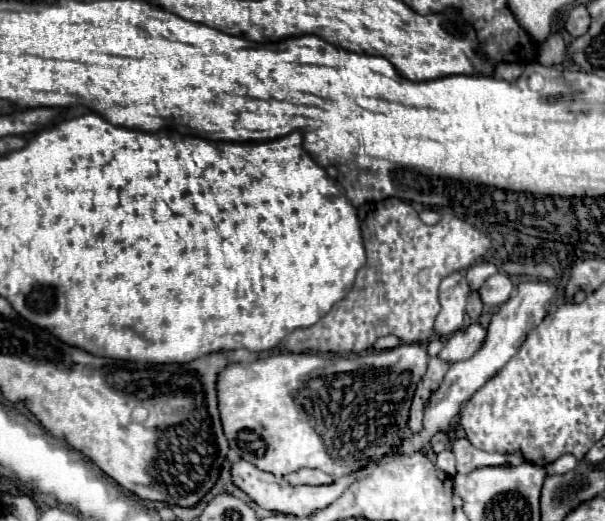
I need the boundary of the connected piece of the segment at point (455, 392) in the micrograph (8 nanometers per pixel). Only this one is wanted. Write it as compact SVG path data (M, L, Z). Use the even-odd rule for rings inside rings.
M521 282L517 286L517 294L511 296L491 318L489 324L489 336L485 340L485 348L481 348L477 352L477 356L463 360L463 362L455 362L449 372L445 374L445 380L441 384L441 388L431 396L427 410L425 410L425 418L423 418L423 432L413 434L409 440L405 440L405 444L401 446L399 454L413 454L417 450L421 450L423 446L429 444L429 440L445 430L451 422L451 418L459 412L459 406L469 400L491 376L495 376L521 348L521 344L525 342L527 334L541 324L541 320L547 316L547 306L555 294L555 286L549 282Z

